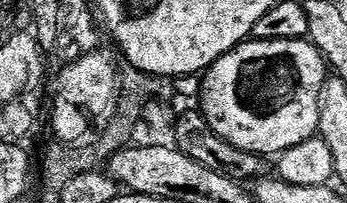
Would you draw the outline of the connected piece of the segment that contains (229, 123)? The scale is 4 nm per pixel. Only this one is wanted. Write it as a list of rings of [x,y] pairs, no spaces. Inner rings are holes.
[[[246,40],[215,60],[201,78],[199,109],[207,124],[237,150],[262,156],[281,156],[318,133],[321,125],[321,93],[327,81],[327,63],[308,40]]]

